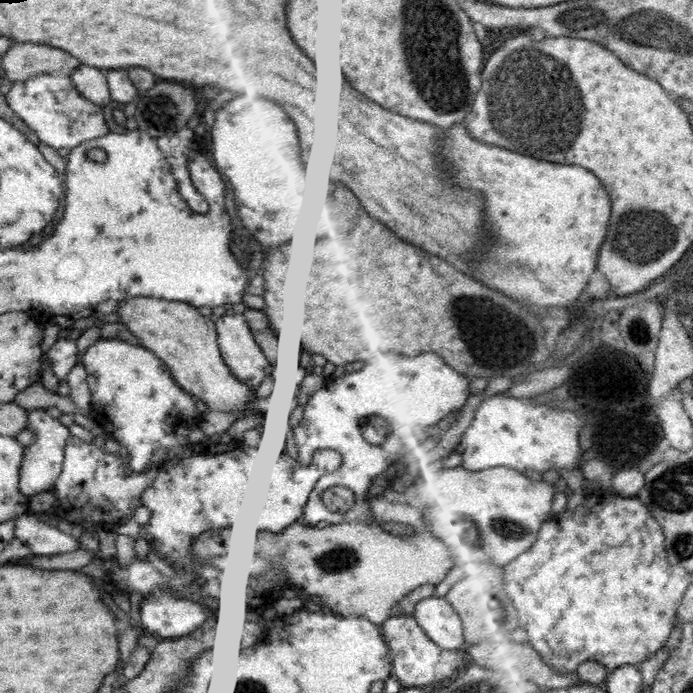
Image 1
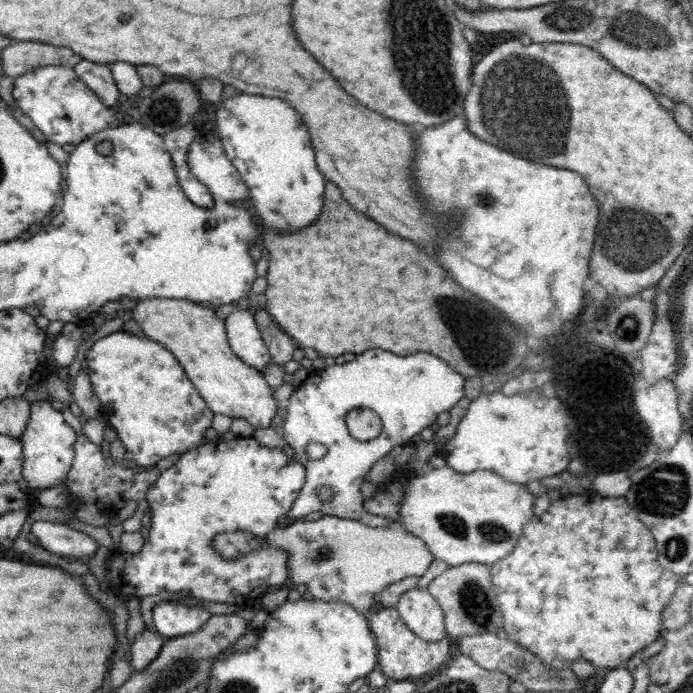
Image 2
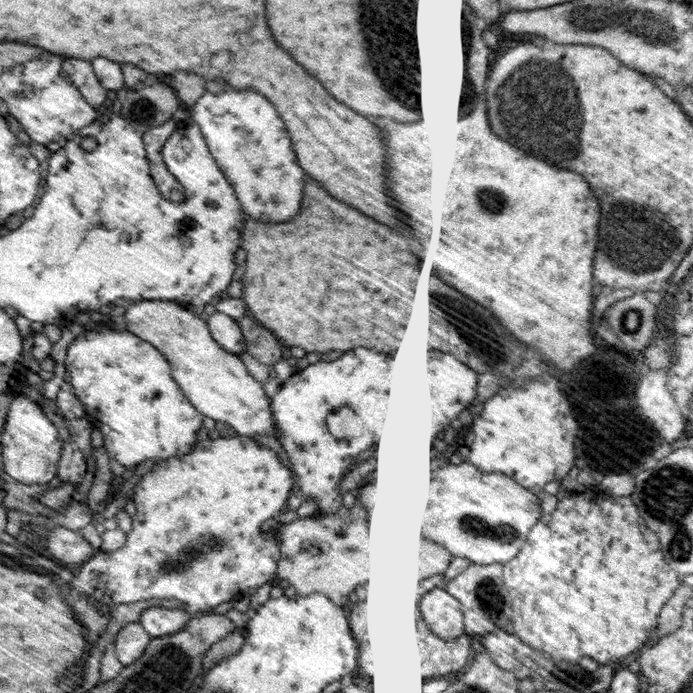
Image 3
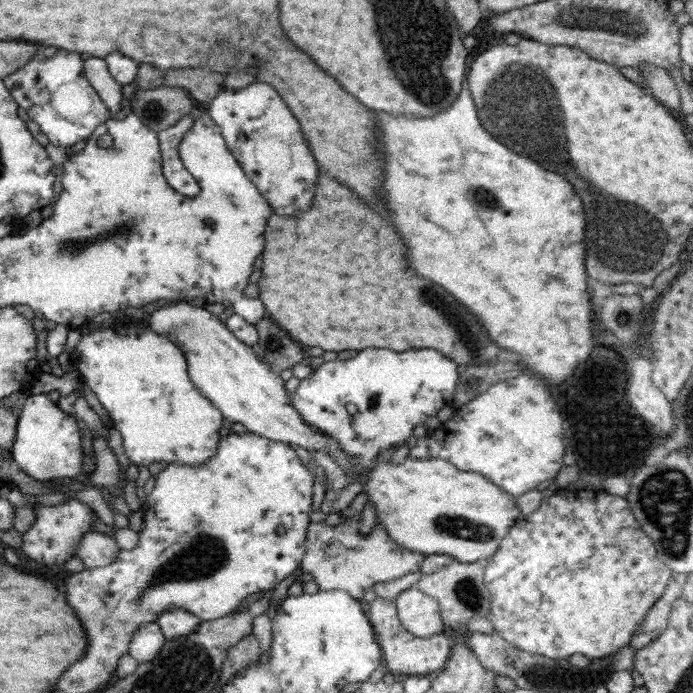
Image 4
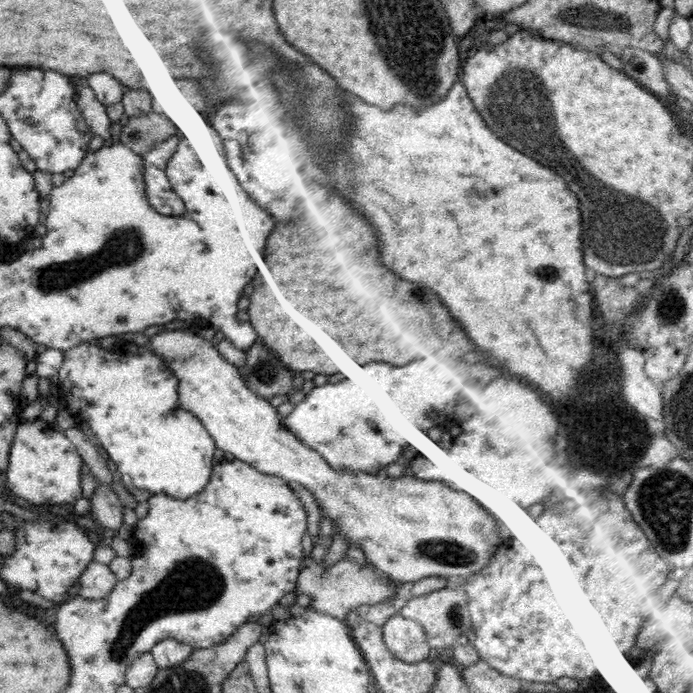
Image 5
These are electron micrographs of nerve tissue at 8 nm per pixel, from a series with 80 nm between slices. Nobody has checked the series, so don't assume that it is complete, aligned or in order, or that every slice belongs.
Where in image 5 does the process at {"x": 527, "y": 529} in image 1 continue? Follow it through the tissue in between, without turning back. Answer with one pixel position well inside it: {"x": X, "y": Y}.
{"x": 410, "y": 530}

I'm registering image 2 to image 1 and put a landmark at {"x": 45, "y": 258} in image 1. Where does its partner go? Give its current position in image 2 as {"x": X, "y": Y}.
{"x": 46, "y": 254}

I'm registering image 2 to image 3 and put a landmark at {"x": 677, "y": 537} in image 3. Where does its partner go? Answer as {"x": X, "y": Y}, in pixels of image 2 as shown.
{"x": 672, "y": 537}

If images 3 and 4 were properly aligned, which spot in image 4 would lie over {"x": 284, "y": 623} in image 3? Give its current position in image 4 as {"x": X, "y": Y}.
{"x": 303, "y": 623}

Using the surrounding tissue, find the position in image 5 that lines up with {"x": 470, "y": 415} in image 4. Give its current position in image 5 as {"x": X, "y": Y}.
{"x": 473, "y": 428}

